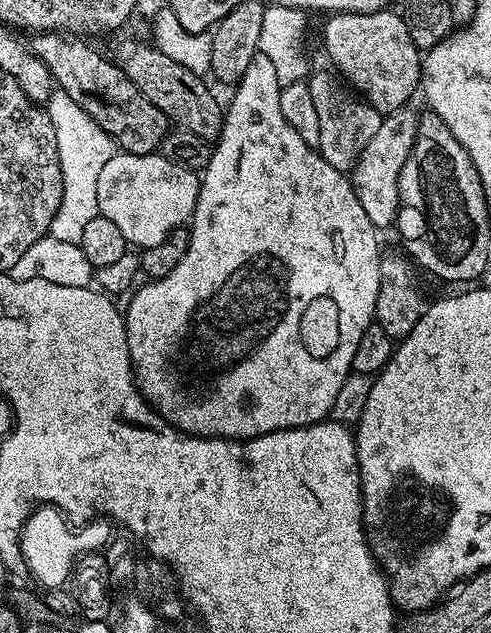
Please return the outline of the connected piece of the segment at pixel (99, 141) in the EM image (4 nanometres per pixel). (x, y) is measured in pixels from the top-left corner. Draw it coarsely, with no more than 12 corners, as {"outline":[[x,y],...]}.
{"outline":[[54,90],[62,200],[49,238],[81,244],[111,136]]}

